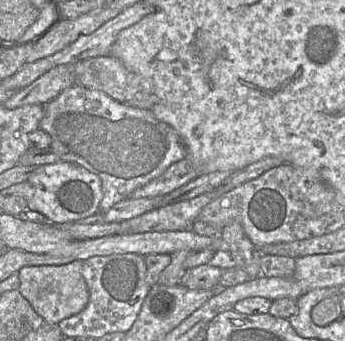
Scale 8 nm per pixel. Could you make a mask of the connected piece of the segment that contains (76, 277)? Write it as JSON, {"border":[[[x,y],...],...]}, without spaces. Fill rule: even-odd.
{"border":[[[76,260],[64,265],[23,267],[17,272],[19,292],[37,314],[47,322],[59,324],[61,320],[81,312],[89,302],[89,290],[82,275],[83,262]]]}

